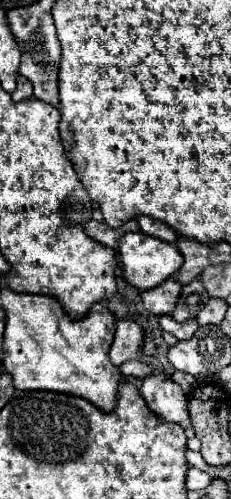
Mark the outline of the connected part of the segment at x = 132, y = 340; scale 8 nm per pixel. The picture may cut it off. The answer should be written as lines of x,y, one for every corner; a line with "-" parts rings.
130,319
118,321
114,343
110,349
112,363
122,365
130,359
142,359
142,345
144,345
142,327

